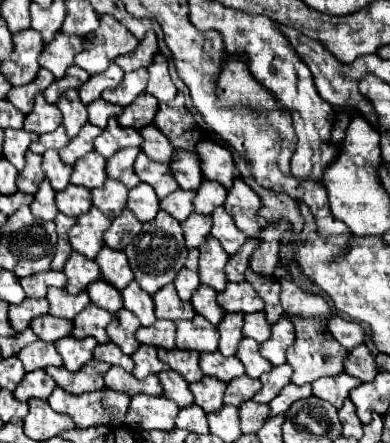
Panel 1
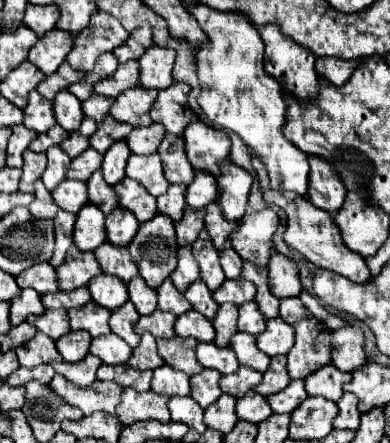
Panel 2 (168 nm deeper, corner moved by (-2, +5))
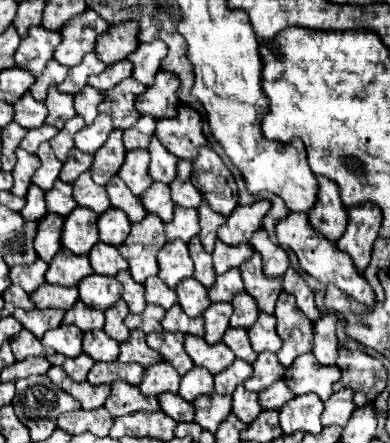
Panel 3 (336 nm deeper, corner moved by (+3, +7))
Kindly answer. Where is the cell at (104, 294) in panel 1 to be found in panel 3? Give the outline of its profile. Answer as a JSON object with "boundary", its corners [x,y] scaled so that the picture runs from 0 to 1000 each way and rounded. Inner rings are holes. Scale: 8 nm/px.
{"boundary":[[[231,619],[226,628],[205,632],[200,659],[215,686],[231,686],[256,700],[282,695],[297,677],[313,673],[308,637],[297,637],[297,628],[256,623],[256,619]]]}

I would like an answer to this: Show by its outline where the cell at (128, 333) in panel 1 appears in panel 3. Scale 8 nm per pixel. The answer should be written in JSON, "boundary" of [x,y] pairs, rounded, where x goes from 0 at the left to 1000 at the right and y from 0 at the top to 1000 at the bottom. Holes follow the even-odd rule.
{"boundary":[[[303,677],[292,691],[282,691],[267,709],[272,709],[272,731],[267,731],[267,749],[282,758],[282,763],[292,763],[292,767],[303,767],[303,772],[318,772],[318,767],[328,767],[328,740],[318,736],[318,718],[323,718],[323,709],[328,709],[333,700],[328,700],[328,691],[323,691],[323,682],[318,677]]]}

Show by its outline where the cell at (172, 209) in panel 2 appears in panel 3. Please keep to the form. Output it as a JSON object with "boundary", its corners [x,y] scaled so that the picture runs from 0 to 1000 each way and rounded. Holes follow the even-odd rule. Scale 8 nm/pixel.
{"boundary":[[[395,411],[364,442],[359,442],[359,456],[369,465],[374,479],[385,483],[400,483],[415,492],[415,501],[431,501],[441,497],[441,447],[431,442],[431,415],[421,411]]]}

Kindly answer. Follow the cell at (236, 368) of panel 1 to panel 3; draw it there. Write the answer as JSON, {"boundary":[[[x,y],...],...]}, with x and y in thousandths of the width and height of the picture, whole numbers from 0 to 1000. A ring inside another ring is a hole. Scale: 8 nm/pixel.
{"boundary":[[[477,754],[472,758],[472,790],[482,795],[482,804],[492,808],[492,817],[503,826],[528,831],[538,844],[559,844],[574,831],[585,831],[600,817],[600,795],[574,777],[528,777],[523,763],[513,758],[492,758]]]}

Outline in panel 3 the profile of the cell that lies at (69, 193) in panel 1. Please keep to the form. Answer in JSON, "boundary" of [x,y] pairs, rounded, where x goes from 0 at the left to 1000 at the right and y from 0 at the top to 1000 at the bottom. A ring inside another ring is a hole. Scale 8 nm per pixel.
{"boundary":[[[144,406],[138,424],[118,433],[118,474],[154,488],[174,488],[185,470],[195,470],[195,456],[185,451],[185,420],[164,415],[159,406]]]}

